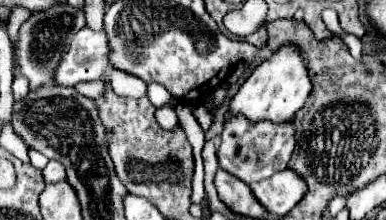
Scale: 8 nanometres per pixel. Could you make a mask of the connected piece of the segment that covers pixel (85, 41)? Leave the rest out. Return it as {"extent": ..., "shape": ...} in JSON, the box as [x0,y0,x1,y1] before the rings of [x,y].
{"extent":[54,26,106,86],"shape":[[[88,26],[81,29],[81,38],[76,37],[62,52],[62,58],[54,70],[54,84],[76,86],[80,82],[98,80],[106,68],[106,34],[92,32]]]}

